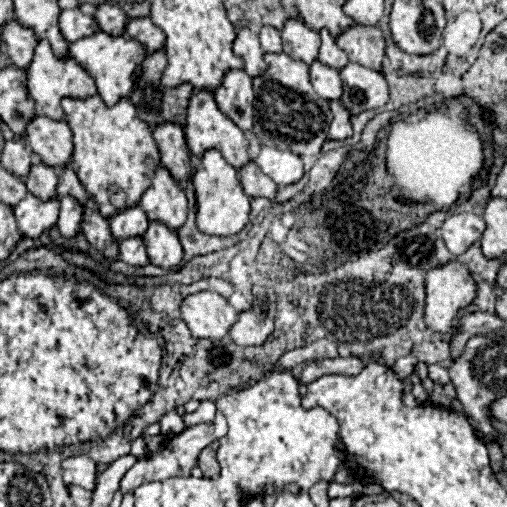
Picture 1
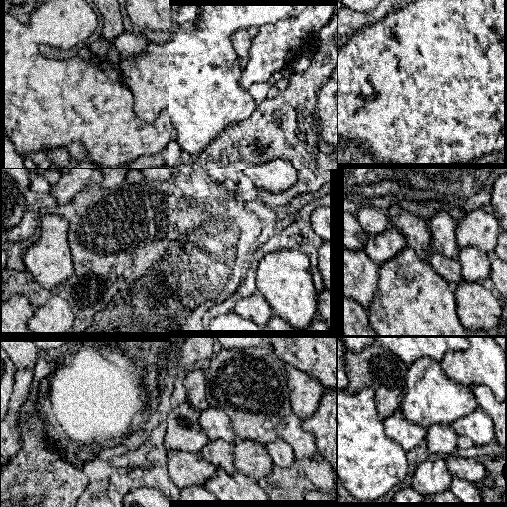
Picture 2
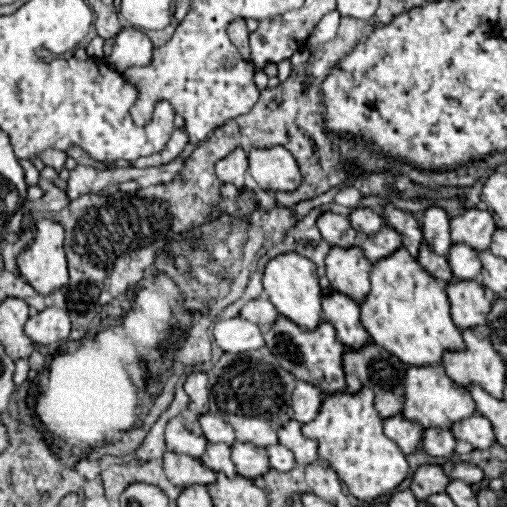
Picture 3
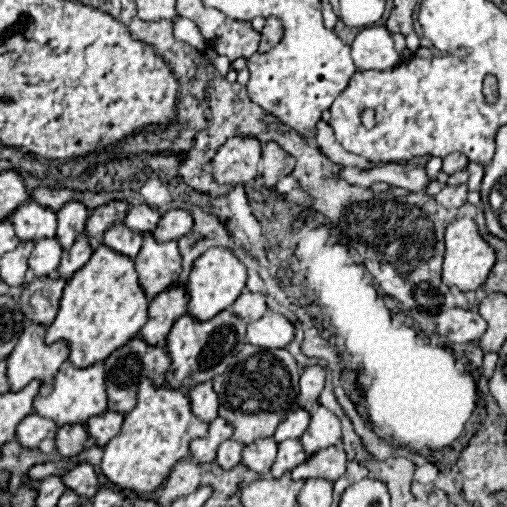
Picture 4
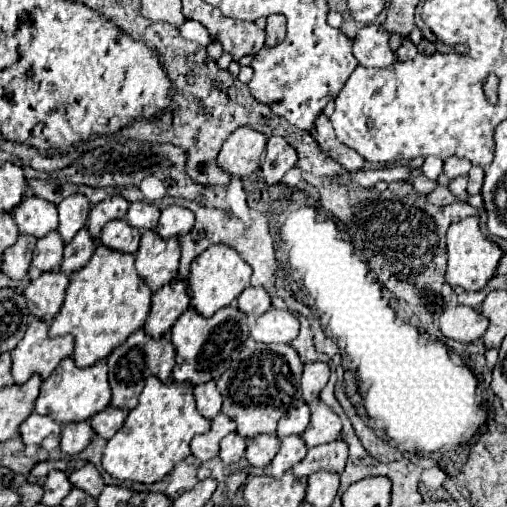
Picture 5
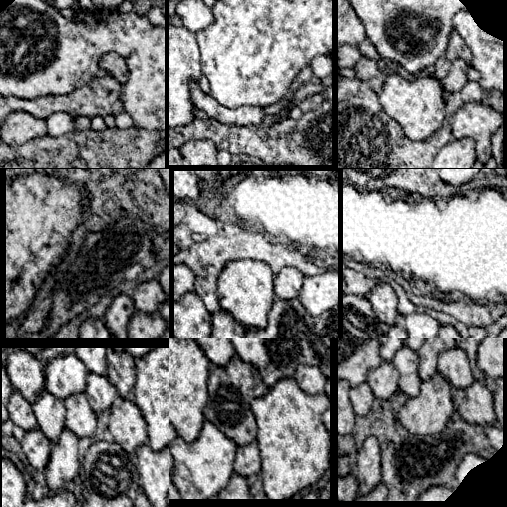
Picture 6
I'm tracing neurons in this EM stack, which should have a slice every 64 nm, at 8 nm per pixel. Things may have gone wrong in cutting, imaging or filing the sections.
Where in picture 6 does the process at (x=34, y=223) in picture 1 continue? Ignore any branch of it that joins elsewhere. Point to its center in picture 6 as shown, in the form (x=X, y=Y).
(x=66, y=374)

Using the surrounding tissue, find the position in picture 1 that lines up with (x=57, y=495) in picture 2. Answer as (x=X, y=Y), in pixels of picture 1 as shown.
(x=501, y=71)

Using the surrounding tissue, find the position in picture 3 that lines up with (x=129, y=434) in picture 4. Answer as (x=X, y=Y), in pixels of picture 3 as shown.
(x=377, y=434)

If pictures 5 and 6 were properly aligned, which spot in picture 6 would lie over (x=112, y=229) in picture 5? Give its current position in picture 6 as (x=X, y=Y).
(x=137, y=330)

